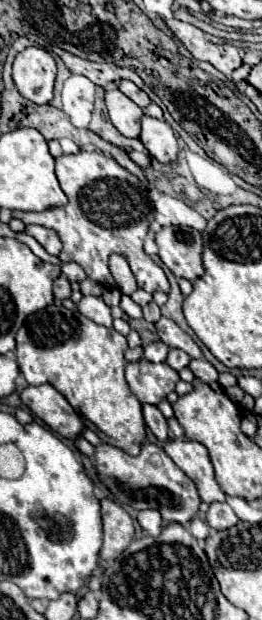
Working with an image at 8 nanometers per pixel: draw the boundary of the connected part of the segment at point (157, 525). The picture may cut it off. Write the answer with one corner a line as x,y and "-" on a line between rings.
147,509
147,511
139,511
137,515
139,525
143,527
145,533
149,533
151,537
157,537
161,533
161,515
155,509

